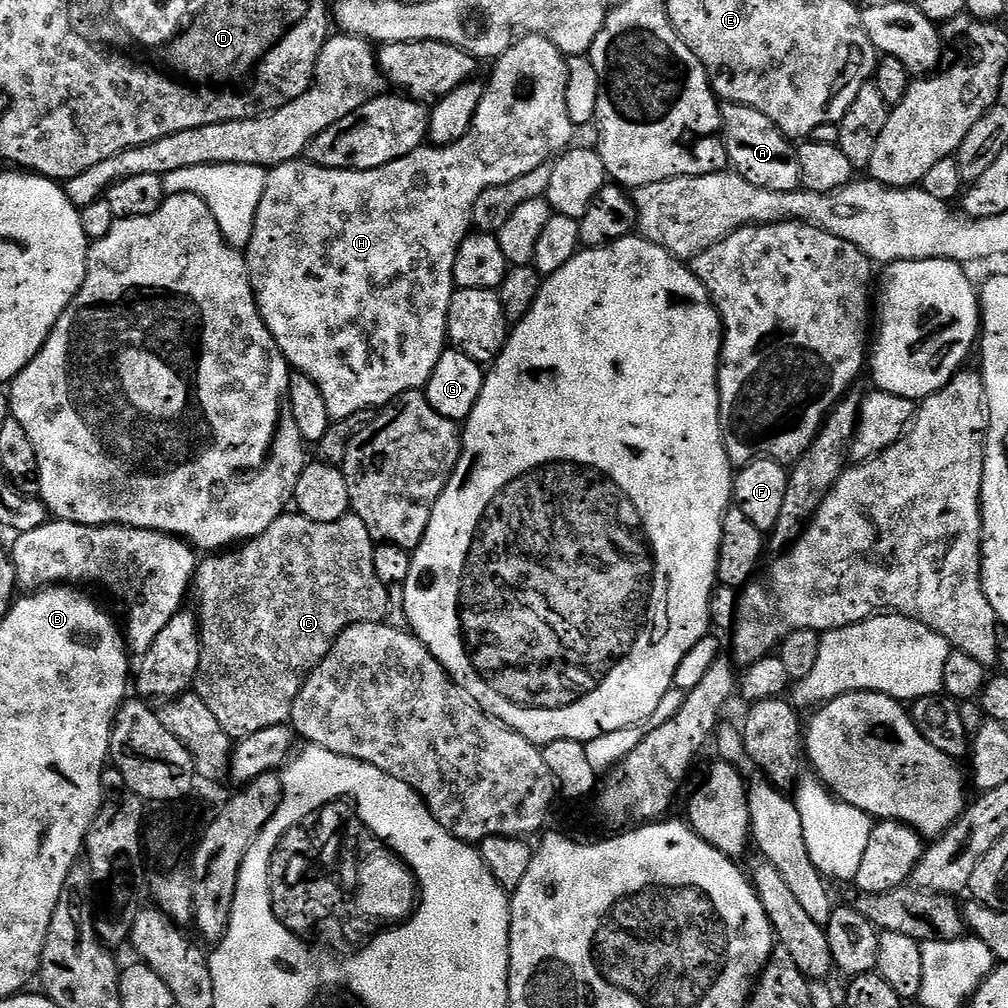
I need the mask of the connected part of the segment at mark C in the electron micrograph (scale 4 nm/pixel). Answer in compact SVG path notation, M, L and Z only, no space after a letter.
M285 514L279 516L261 536L241 543L235 550L205 555L208 557L205 560L203 557L197 563L194 596L196 592L196 600L200 603L200 669L194 681L194 691L202 698L202 702L206 702L206 706L210 706L214 718L218 718L222 730L226 730L226 734L232 737L233 741L245 740L250 734L258 734L258 730L266 730L270 726L288 724L292 719L294 698L298 698L304 680L308 673L322 662L322 658L330 654L336 639L355 624L378 624L387 621L389 585L384 584L382 578L378 578L378 574L374 574L375 549L376 544L370 530L366 530L366 522L362 522L362 518L357 516L349 514L338 518L338 522L314 522L299 514Z

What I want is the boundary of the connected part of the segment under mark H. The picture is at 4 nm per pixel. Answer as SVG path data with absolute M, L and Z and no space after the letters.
M523 36L510 50L506 50L506 54L502 54L491 68L492 77L486 80L484 97L478 106L478 114L474 118L471 130L466 134L466 138L450 146L421 146L410 154L394 162L386 162L386 166L378 166L374 170L323 168L307 158L301 158L286 162L268 172L266 190L262 194L262 202L258 202L252 237L246 249L248 277L252 279L258 310L270 334L278 342L280 353L295 371L306 374L316 383L318 390L322 390L322 398L326 398L326 410L332 421L348 419L367 408L379 410L402 394L423 389L427 385L430 374L434 374L434 366L438 366L438 358L442 358L449 343L448 311L454 291L454 258L458 254L460 243L469 231L478 194L482 194L482 190L490 186L522 178L522 174L530 174L530 170L538 170L538 166L549 163L573 143L574 125L569 112L566 111L568 60L564 53L558 50L558 46L551 44L545 36Z

